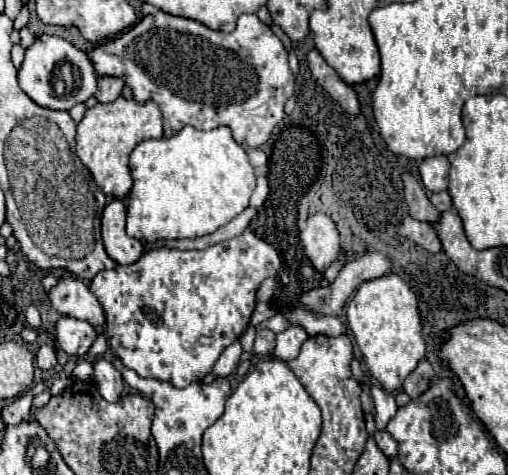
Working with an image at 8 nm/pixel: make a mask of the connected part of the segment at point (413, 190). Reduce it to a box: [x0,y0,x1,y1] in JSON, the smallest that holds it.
[402,172,440,224]

